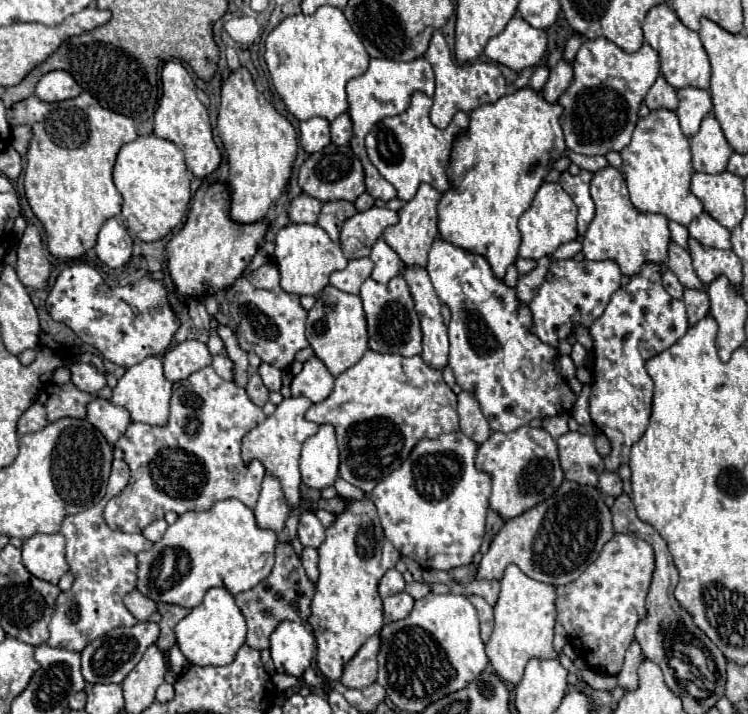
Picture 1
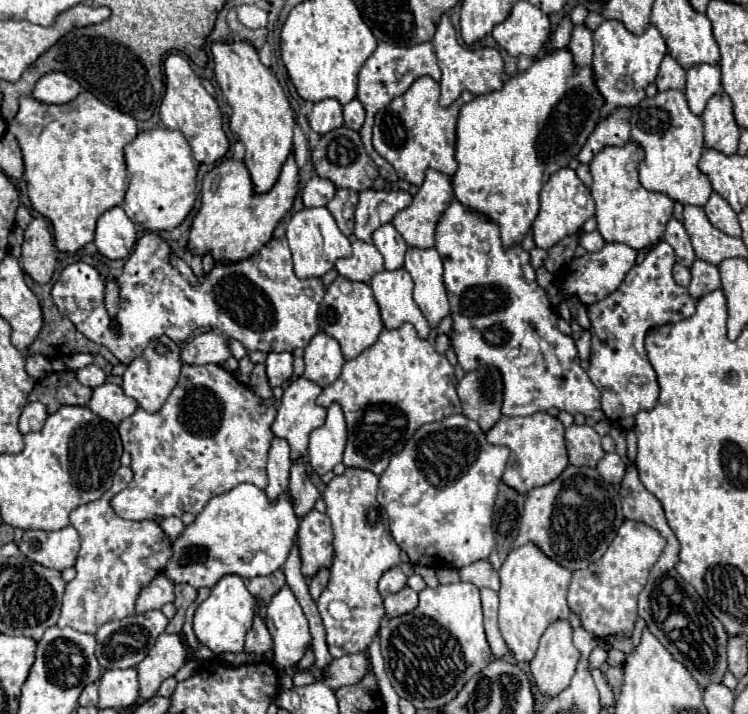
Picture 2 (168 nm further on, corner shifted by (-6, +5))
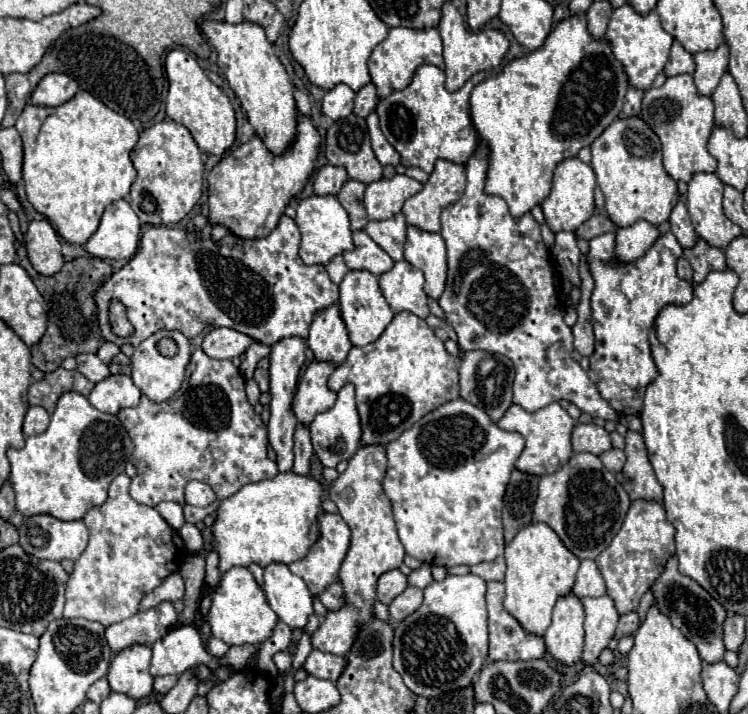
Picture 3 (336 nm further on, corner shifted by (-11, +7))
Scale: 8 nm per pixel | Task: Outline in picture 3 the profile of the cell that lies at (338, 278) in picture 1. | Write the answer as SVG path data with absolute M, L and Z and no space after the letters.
M364 230L354 234L354 250L344 252L344 262L350 270L368 270L374 276L380 276L394 266L392 258Z

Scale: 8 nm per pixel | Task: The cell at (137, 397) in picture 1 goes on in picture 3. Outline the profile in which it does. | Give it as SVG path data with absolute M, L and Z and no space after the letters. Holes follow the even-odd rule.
M168 330L156 332L150 338L146 338L138 348L134 348L134 356L132 356L132 364L130 364L132 366L132 380L134 380L136 388L140 388L140 392L146 394L152 402L164 402L164 400L172 398L174 392L180 390L180 386L184 382L188 360L190 360L190 340L184 334L180 334L176 330L174 332L168 332ZM162 336L170 336L170 338L176 340L176 344L178 344L178 354L176 356L172 356L172 358L160 356L160 352L156 350L156 342Z

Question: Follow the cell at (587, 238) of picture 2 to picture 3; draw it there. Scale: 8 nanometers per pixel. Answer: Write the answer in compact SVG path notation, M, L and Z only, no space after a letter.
M606 232L590 240L590 272L596 288L592 294L592 326L596 334L596 350L590 356L590 380L596 384L602 398L622 416L640 414L646 386L658 376L650 354L648 334L656 316L668 304L684 306L692 300L694 288L690 282L678 278L676 260L682 248L674 234L660 236L654 246L634 264L604 264L614 256L614 234Z

